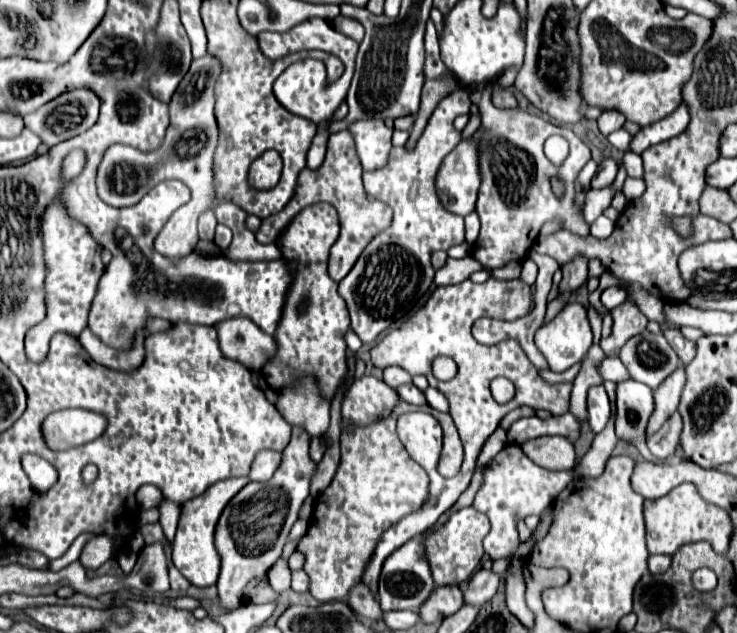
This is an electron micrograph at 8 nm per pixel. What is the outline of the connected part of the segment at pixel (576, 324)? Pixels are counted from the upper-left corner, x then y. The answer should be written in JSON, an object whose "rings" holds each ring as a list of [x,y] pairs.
{"rings":[[[568,302],[548,324],[544,324],[534,338],[536,346],[544,354],[544,358],[550,364],[550,370],[554,372],[566,372],[570,366],[580,362],[588,348],[592,346],[592,328],[586,316],[586,308],[578,302]]]}

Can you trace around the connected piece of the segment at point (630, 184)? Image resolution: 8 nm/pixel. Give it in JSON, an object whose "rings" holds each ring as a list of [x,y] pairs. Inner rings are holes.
{"rings":[[[626,178],[624,188],[622,188],[622,192],[624,192],[624,196],[626,196],[628,200],[638,198],[638,196],[642,194],[642,190],[644,190],[644,182],[642,182],[642,180],[636,180],[636,178]]]}

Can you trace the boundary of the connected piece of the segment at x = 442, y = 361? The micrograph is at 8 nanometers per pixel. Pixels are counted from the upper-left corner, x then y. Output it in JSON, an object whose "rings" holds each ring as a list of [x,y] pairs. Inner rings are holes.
{"rings":[[[439,356],[432,363],[432,371],[439,380],[450,380],[457,372],[457,365],[451,358]]]}

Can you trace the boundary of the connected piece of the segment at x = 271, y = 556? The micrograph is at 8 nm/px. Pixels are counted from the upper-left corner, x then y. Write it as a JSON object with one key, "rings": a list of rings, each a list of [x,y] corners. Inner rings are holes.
{"rings":[[[294,428],[292,440],[282,450],[280,466],[268,482],[246,484],[222,510],[216,524],[216,550],[222,558],[222,570],[218,576],[218,596],[224,608],[234,610],[242,602],[244,586],[266,572],[282,554],[292,524],[298,520],[298,510],[308,496],[310,478],[314,474],[314,462],[308,456],[310,438]]]}

